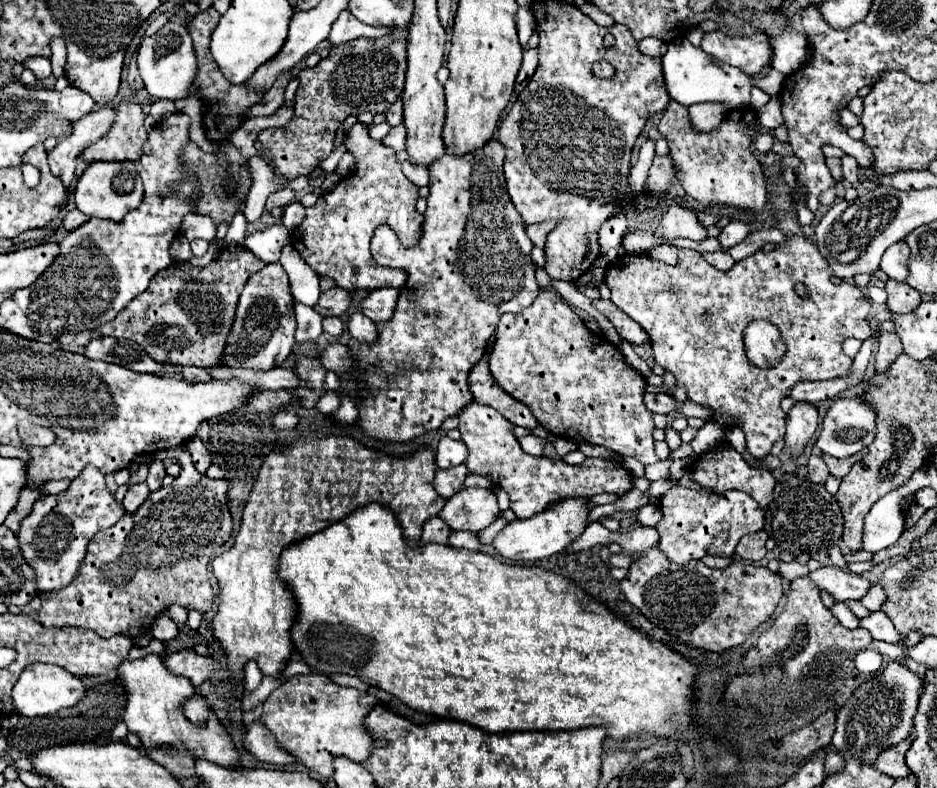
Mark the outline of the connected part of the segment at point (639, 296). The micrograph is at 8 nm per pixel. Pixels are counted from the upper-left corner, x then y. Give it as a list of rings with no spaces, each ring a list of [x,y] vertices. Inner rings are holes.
[[[794,236],[776,246],[772,252],[760,250],[736,262],[728,272],[716,270],[698,252],[686,248],[678,252],[676,266],[654,260],[646,252],[622,254],[612,264],[608,264],[604,284],[612,290],[612,302],[648,332],[656,364],[664,370],[670,370],[676,382],[686,386],[690,400],[714,410],[714,414],[734,416],[746,434],[748,452],[756,458],[762,458],[770,454],[770,448],[778,438],[784,438],[786,414],[780,410],[780,402],[790,396],[792,386],[804,380],[822,382],[846,376],[846,372],[852,368],[852,358],[844,354],[842,342],[846,338],[864,342],[872,336],[872,330],[866,322],[870,302],[864,292],[852,284],[834,286],[830,282],[830,276],[832,268],[820,256],[818,248],[814,248],[808,238]],[[798,282],[804,282],[808,292],[806,298],[796,294],[794,286]],[[758,318],[776,324],[788,348],[782,362],[772,370],[754,368],[742,352],[742,332],[752,320]]]

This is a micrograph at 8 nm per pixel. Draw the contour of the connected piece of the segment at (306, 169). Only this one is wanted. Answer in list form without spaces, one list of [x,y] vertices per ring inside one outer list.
[[[396,32],[376,40],[356,38],[348,44],[332,46],[328,58],[298,74],[300,88],[296,92],[294,118],[280,130],[260,132],[260,152],[270,150],[274,158],[272,166],[288,180],[312,174],[332,154],[336,132],[348,116],[362,112],[386,114],[398,100],[406,78],[406,40],[406,32]]]

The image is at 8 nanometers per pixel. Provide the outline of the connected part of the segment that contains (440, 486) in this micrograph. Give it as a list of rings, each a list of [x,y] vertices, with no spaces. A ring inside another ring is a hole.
[[[464,464],[448,468],[448,470],[438,470],[436,480],[434,480],[434,488],[444,498],[450,498],[464,488],[464,478],[466,476],[468,476],[468,468]]]

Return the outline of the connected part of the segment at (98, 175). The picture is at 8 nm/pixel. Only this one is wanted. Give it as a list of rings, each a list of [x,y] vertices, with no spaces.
[[[92,162],[80,176],[74,192],[76,208],[86,216],[122,220],[130,210],[138,208],[144,198],[142,180],[134,162]]]

